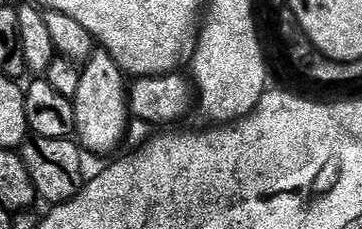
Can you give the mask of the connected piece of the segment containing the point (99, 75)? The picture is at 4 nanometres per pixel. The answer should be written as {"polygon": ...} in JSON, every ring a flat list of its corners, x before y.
{"polygon":[[104,49,94,50,84,60,80,68,78,91,71,98,77,126,75,135,86,152,109,151,124,137,125,125,131,121,126,83,121,67]]}

